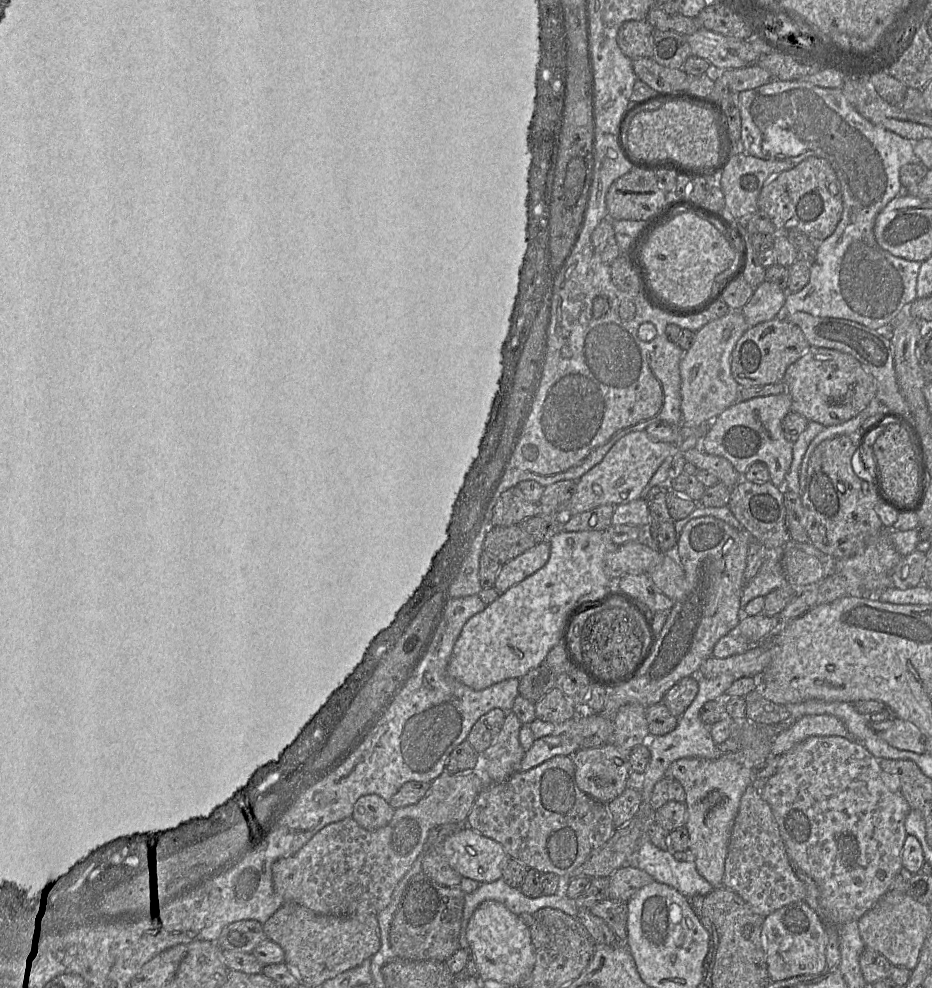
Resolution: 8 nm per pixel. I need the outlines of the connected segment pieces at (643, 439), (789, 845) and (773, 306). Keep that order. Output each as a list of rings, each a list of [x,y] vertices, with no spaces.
[[[635,431],[619,439],[602,461],[576,481],[575,492],[565,516],[574,516],[603,505],[619,506],[639,498],[660,465],[677,452],[678,445],[656,441],[643,431]]]
[[[812,736],[799,743],[782,755],[782,762],[776,773],[761,786],[764,800],[769,804],[779,831],[784,842],[788,857],[795,869],[800,869],[811,877],[816,883],[820,893],[820,906],[823,915],[829,923],[826,926],[827,946],[826,963],[827,970],[837,970],[841,960],[839,949],[838,928],[851,921],[858,921],[866,914],[874,904],[890,890],[894,879],[903,872],[902,849],[907,836],[905,820],[911,808],[899,791],[891,790],[883,780],[880,761],[874,757],[865,746],[855,740],[849,740],[841,736]]]
[[[763,281],[748,303],[741,308],[741,312],[749,327],[772,320],[780,316],[780,311],[786,300],[786,291],[776,283]]]

